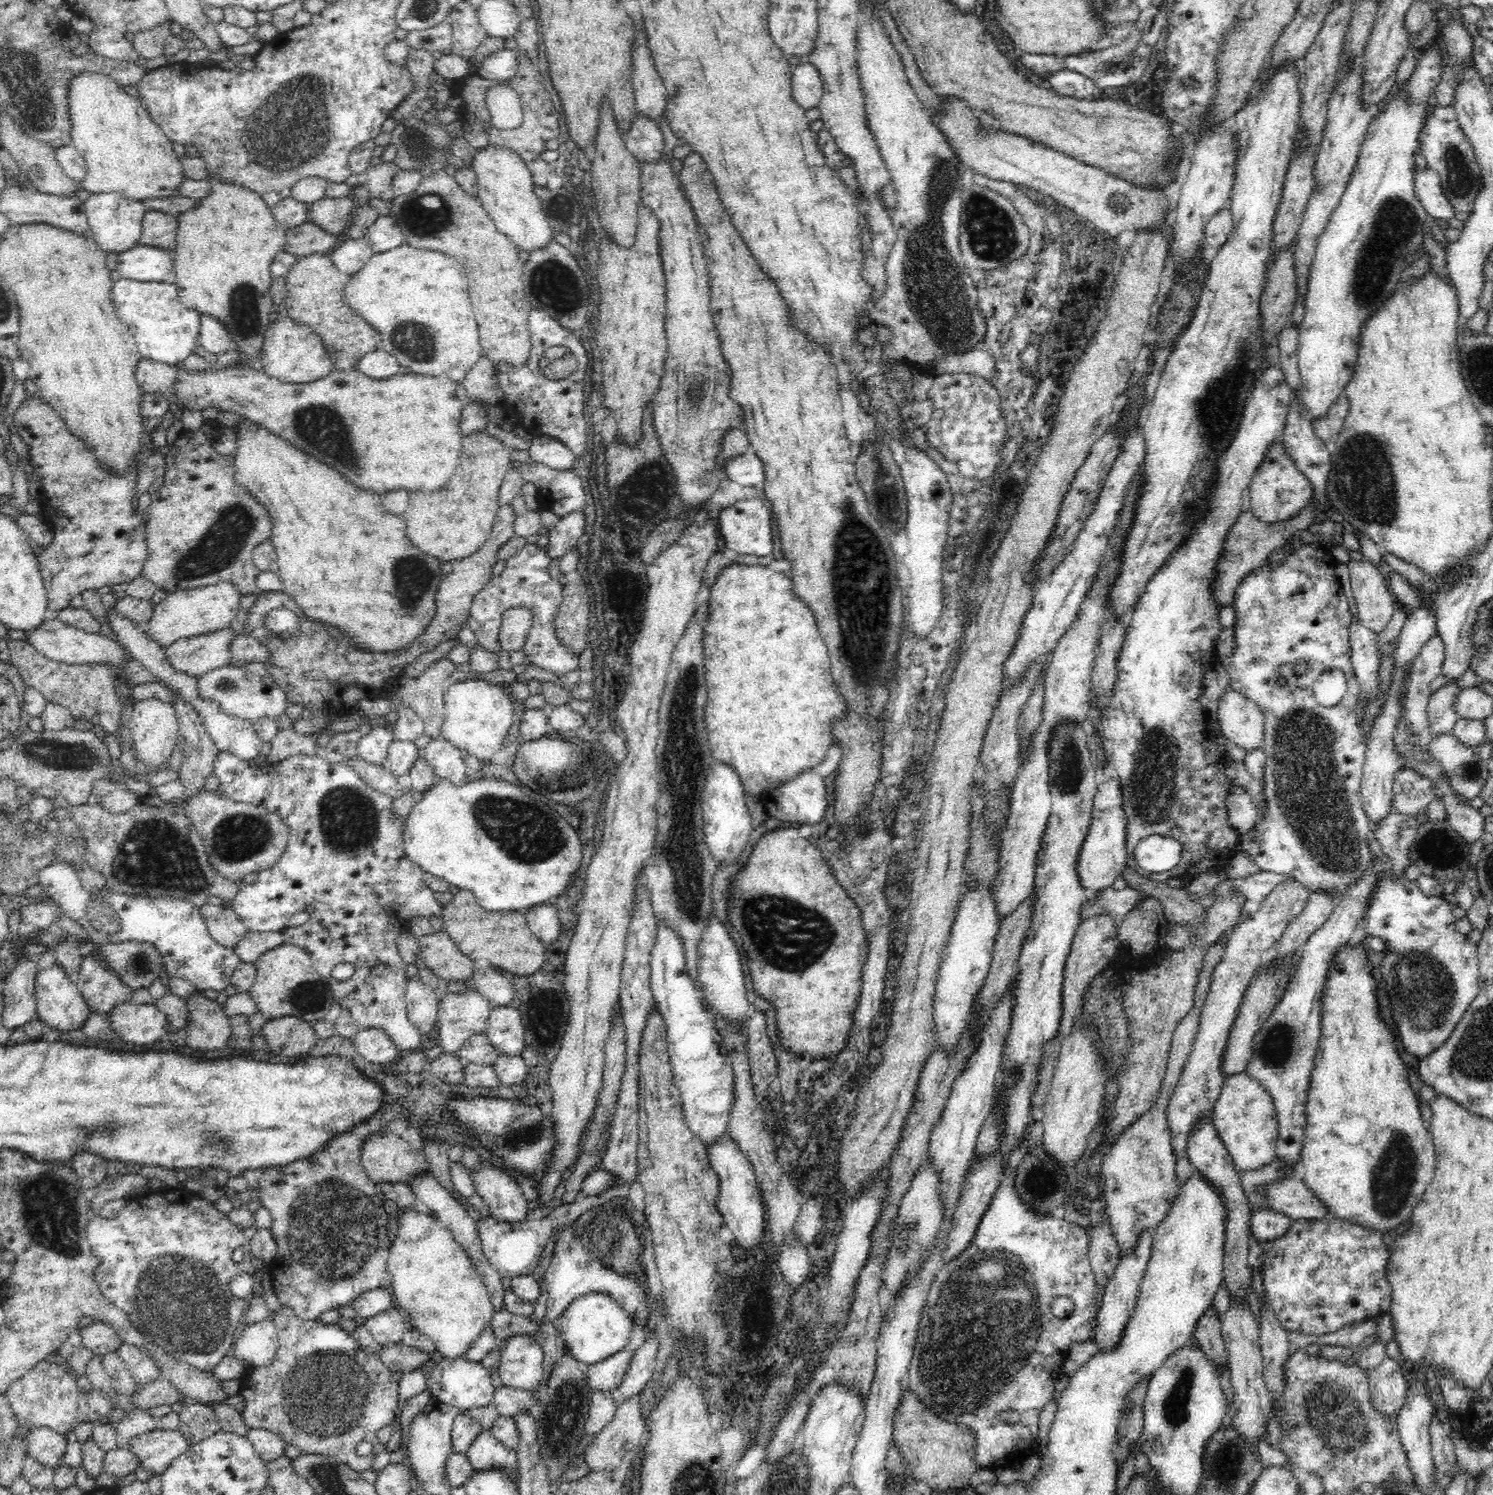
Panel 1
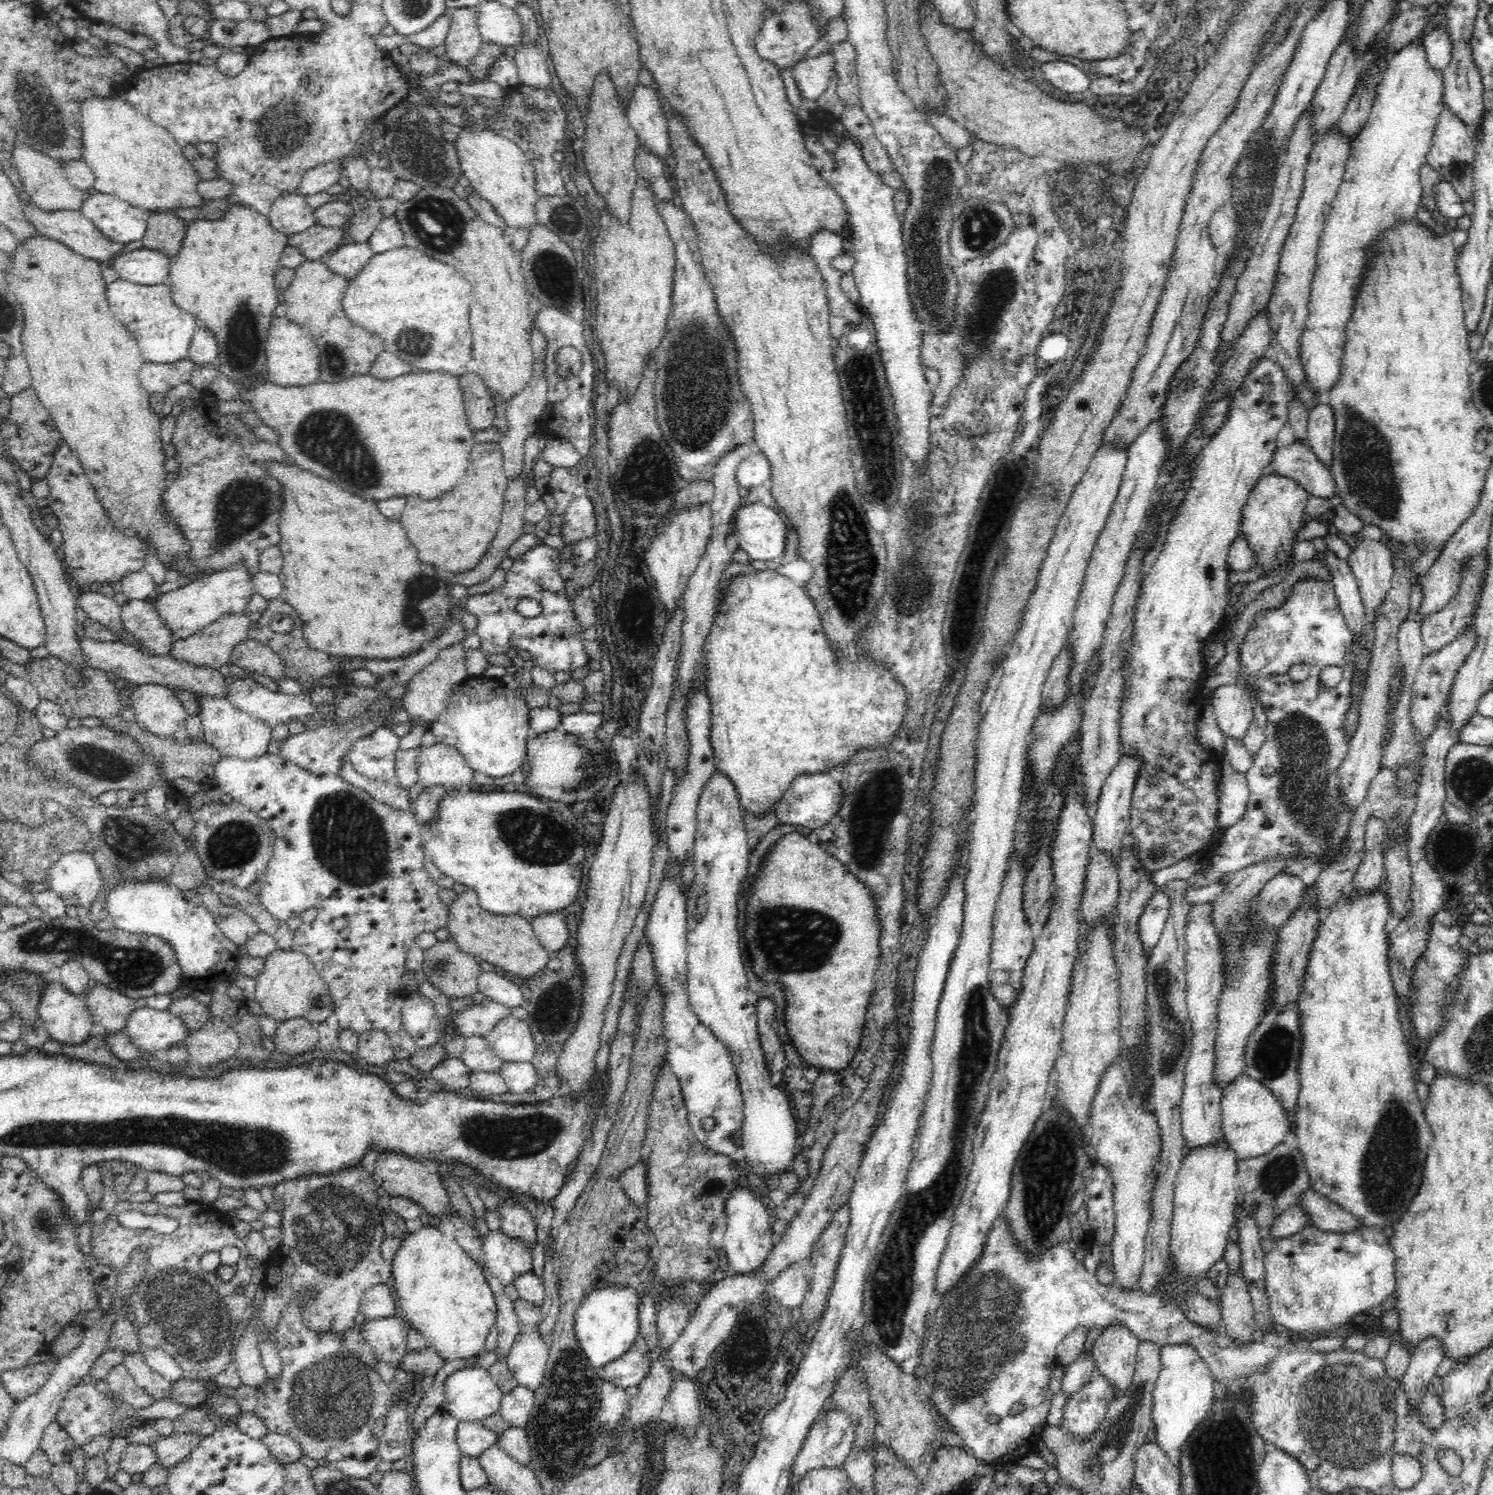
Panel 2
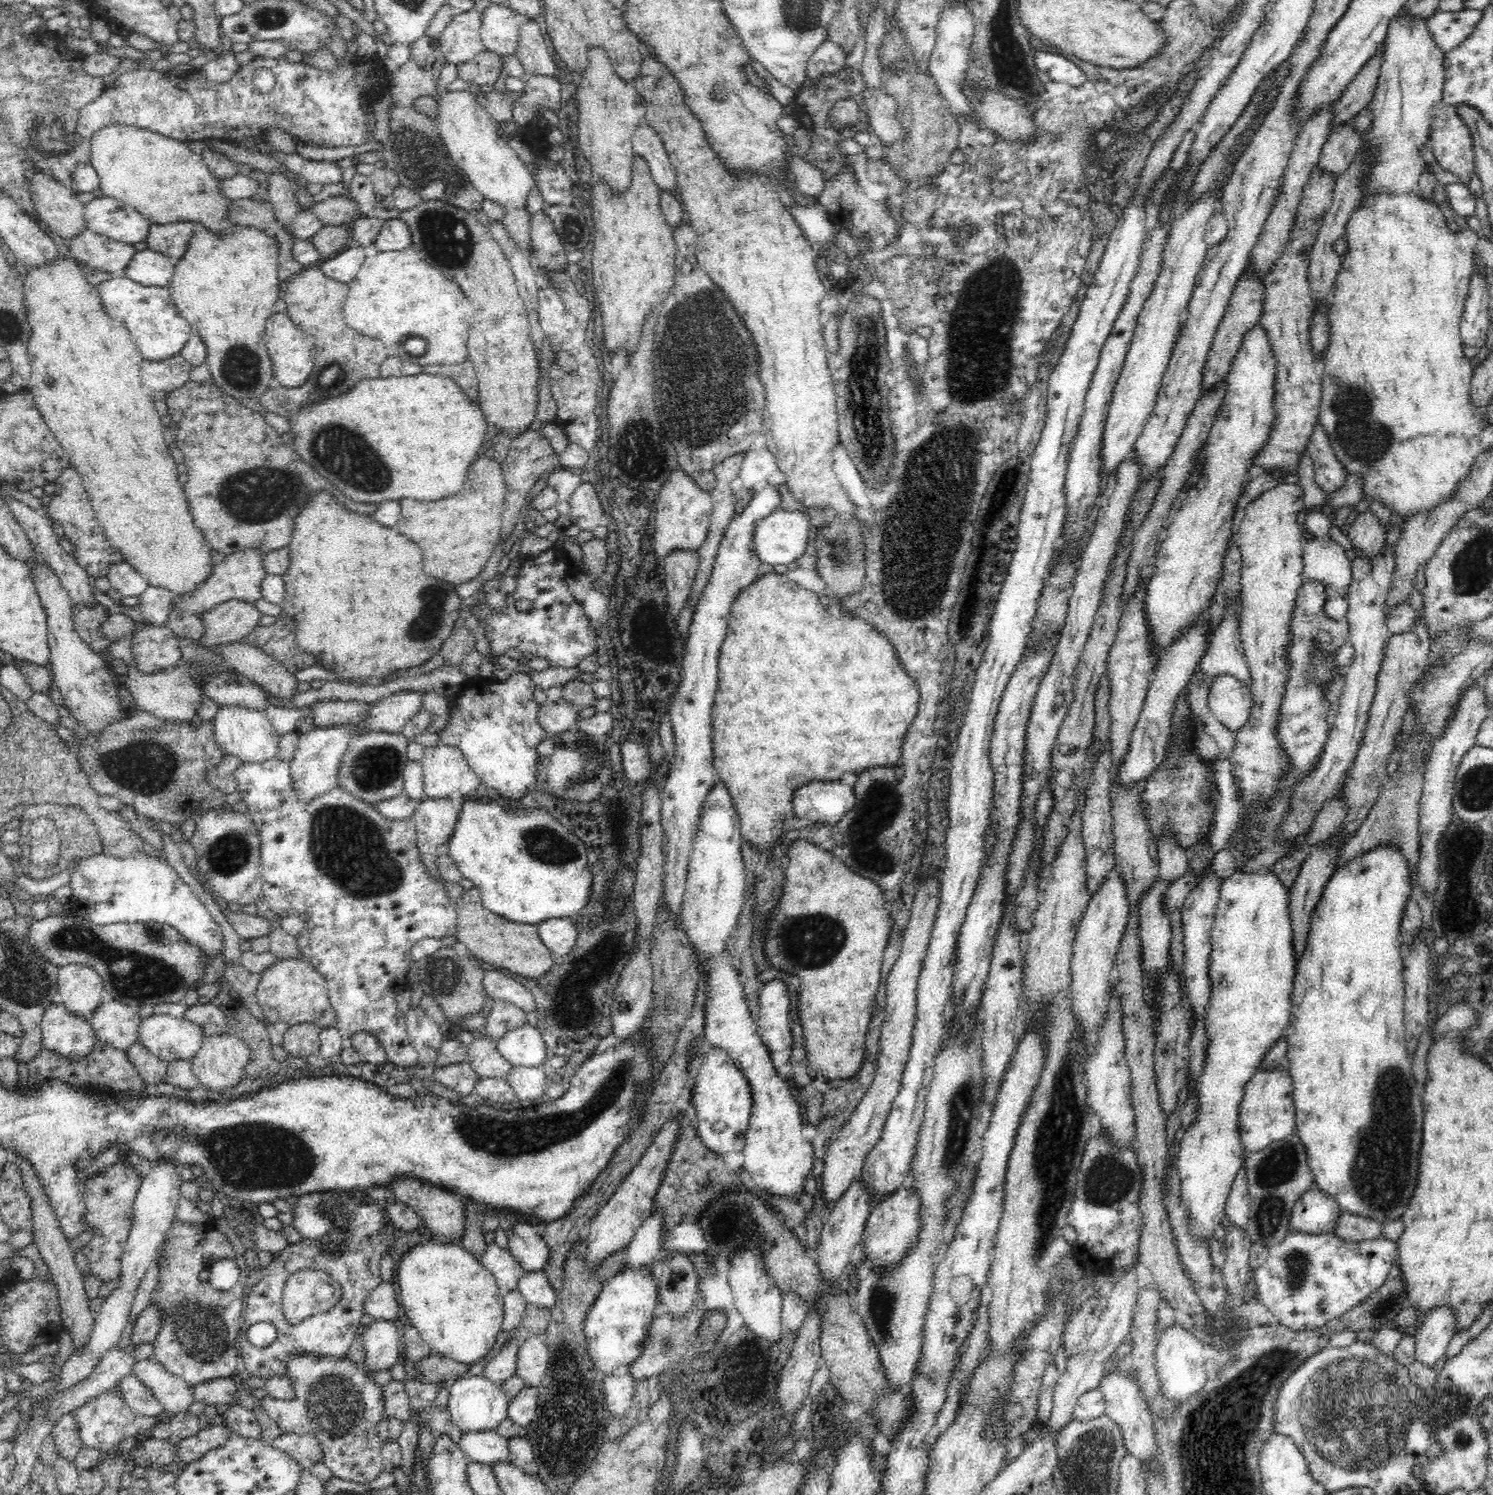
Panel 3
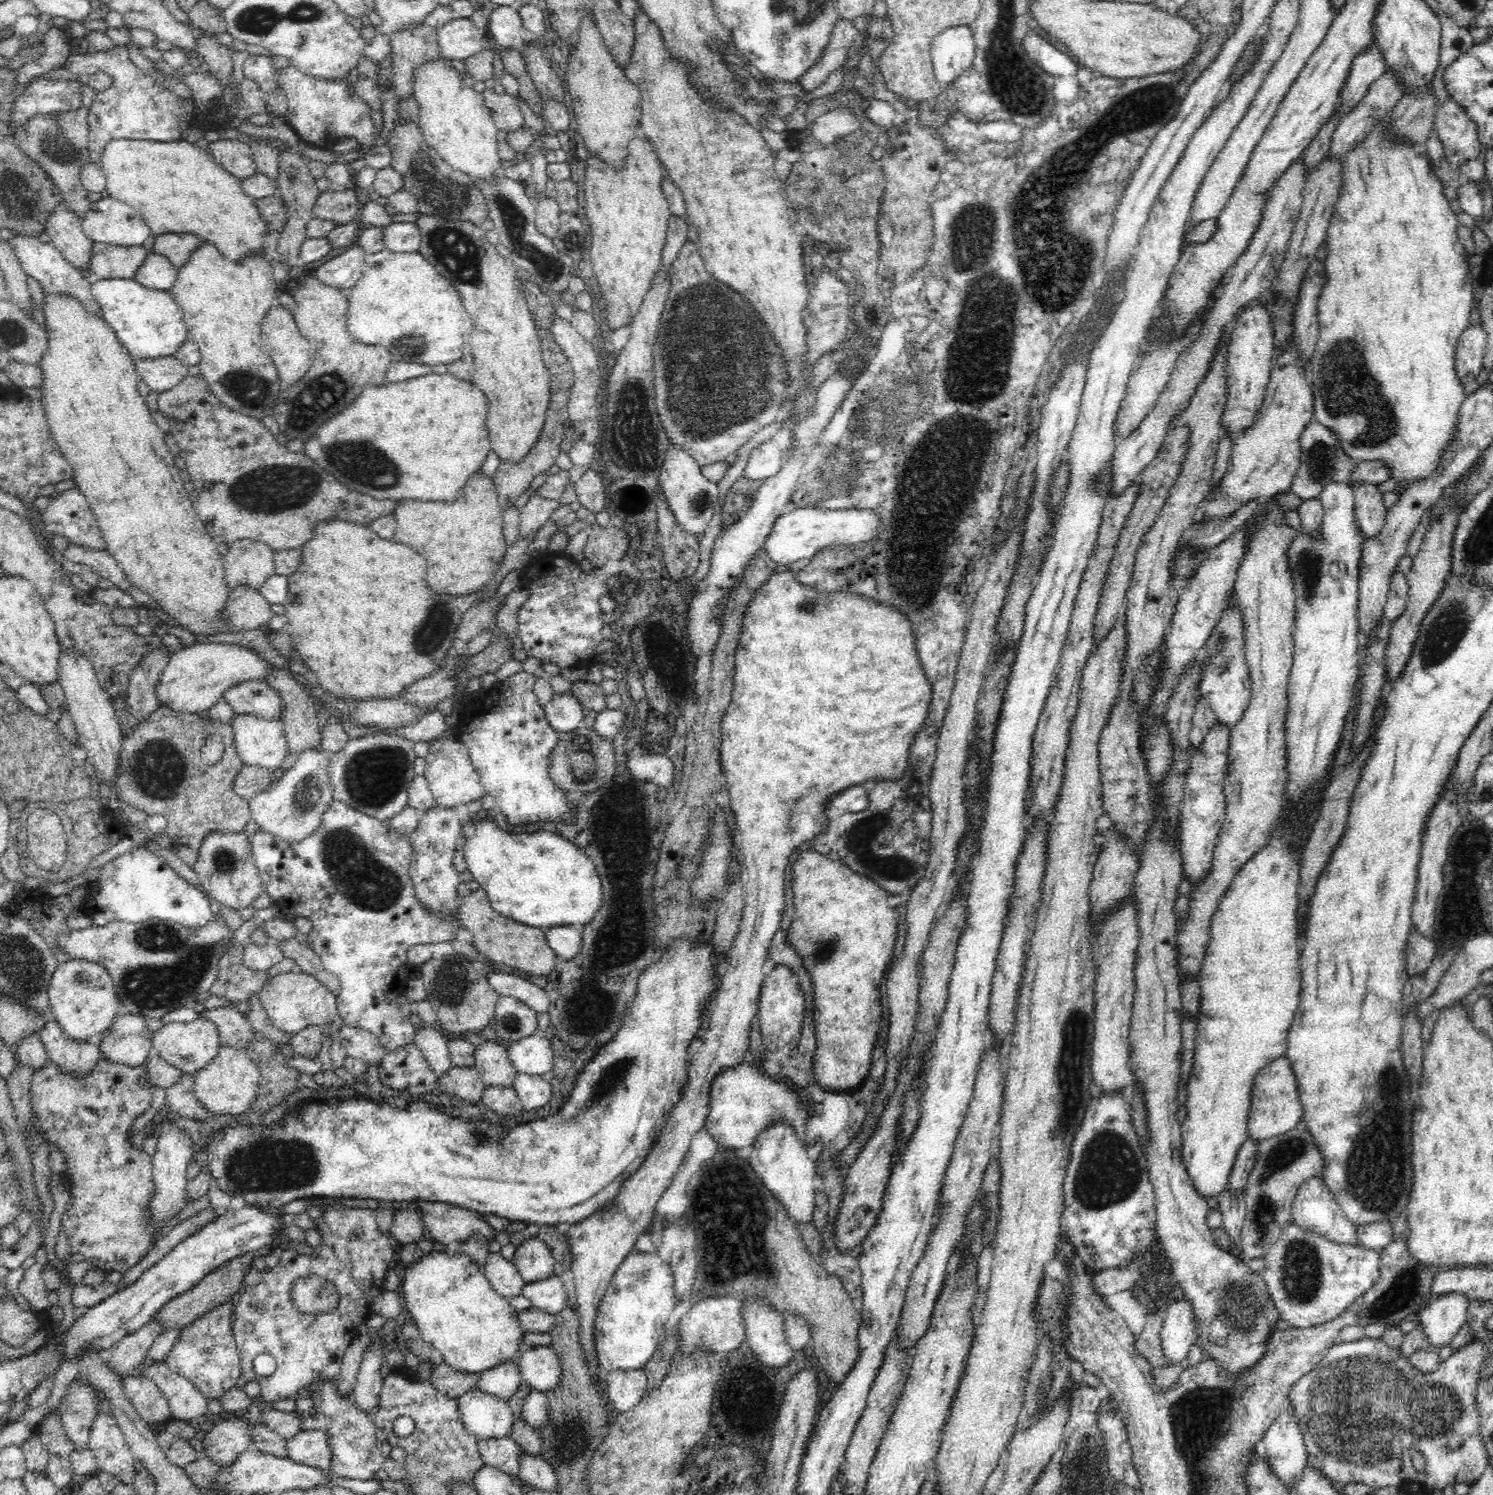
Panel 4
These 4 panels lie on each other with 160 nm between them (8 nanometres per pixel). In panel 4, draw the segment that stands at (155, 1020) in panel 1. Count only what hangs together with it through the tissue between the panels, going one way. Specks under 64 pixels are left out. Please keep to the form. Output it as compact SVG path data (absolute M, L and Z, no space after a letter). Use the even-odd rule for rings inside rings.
M202 1016L185 1023L164 1020L164 1024L152 1033L151 1046L157 1055L172 1066L192 1076L216 1056L221 1045L216 1025Z

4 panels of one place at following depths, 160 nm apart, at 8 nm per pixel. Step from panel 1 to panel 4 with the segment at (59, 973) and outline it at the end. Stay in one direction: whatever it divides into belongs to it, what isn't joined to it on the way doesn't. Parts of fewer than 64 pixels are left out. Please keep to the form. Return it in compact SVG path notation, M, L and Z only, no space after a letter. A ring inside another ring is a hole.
M52 1017L45 1022L39 1035L49 1060L74 1077L80 1078L91 1073L100 1058L99 1045L88 1041L72 1041Z

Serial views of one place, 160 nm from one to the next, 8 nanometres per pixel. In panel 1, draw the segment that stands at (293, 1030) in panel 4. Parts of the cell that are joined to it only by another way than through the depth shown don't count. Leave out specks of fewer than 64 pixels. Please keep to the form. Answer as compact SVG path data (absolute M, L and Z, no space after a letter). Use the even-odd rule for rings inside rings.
M282 943L268 950L255 962L257 973L248 992L258 1011L268 1019L296 1016L310 1024L324 1019L335 1004L328 980L324 979L312 964L311 956L299 946Z

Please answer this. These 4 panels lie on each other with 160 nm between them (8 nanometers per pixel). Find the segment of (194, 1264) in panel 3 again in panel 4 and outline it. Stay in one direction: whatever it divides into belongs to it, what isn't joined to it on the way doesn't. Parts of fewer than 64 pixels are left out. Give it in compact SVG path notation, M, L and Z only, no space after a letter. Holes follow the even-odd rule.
M233 1298L220 1303L216 1308L195 1318L187 1327L182 1327L178 1340L164 1363L168 1369L187 1378L208 1400L218 1399L229 1388L236 1386L242 1374L240 1352L233 1337Z

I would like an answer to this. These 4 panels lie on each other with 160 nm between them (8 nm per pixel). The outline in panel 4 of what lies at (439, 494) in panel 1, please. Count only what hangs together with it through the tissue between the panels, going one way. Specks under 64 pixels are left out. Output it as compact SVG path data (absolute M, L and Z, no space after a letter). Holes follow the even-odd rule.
M476 472L454 501L397 501L393 510L397 528L394 540L410 544L428 564L428 584L434 592L466 596L487 585L502 564L507 544L504 538L502 509L492 477Z

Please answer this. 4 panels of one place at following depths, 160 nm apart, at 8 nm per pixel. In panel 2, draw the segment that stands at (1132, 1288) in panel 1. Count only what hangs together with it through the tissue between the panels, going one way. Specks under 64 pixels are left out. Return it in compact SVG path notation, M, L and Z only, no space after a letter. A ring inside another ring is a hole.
M1118 1321L1105 1326L1092 1346L1097 1370L1114 1385L1115 1397L1131 1385L1140 1342L1141 1339Z

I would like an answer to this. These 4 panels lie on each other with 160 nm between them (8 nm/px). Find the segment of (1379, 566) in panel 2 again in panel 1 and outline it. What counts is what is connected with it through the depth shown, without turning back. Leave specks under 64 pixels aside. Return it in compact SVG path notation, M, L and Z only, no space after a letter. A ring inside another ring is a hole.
M1365 559L1350 560L1347 565L1358 618L1368 630L1380 634L1392 620L1399 604L1390 590L1389 579L1384 579L1382 568Z

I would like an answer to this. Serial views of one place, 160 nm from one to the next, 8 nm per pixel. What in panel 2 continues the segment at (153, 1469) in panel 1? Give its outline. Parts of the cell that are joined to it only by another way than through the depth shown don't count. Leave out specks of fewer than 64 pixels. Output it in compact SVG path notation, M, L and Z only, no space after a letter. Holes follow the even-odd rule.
M178 1433L161 1437L151 1446L156 1457L155 1464L166 1469L172 1468L198 1446L201 1438L202 1436L197 1434L183 1435Z

